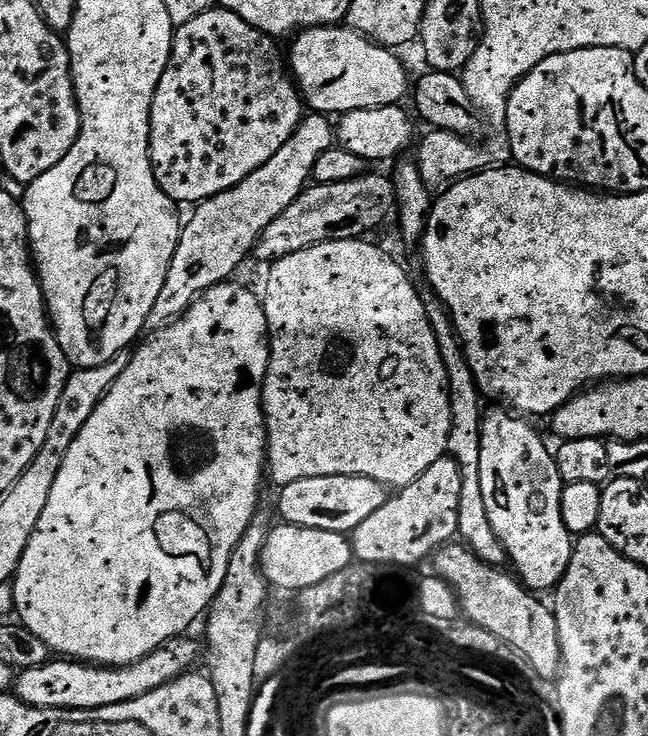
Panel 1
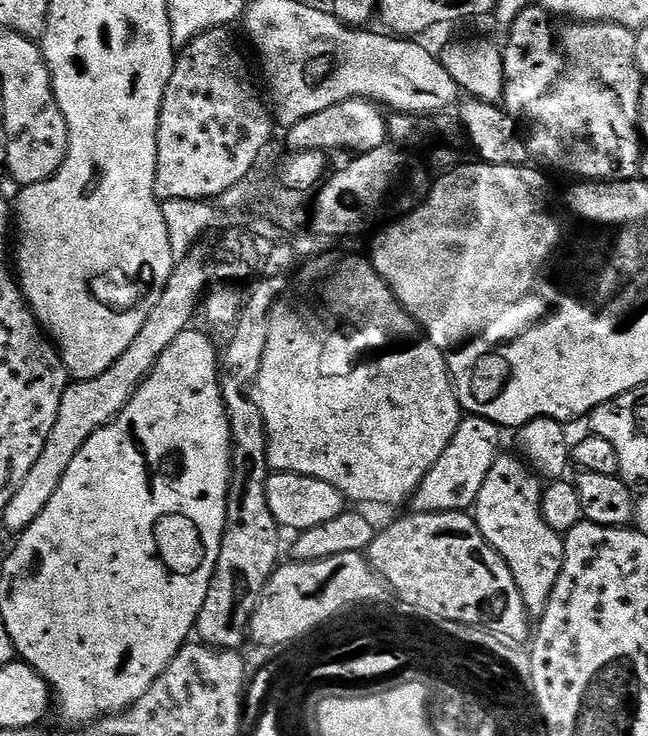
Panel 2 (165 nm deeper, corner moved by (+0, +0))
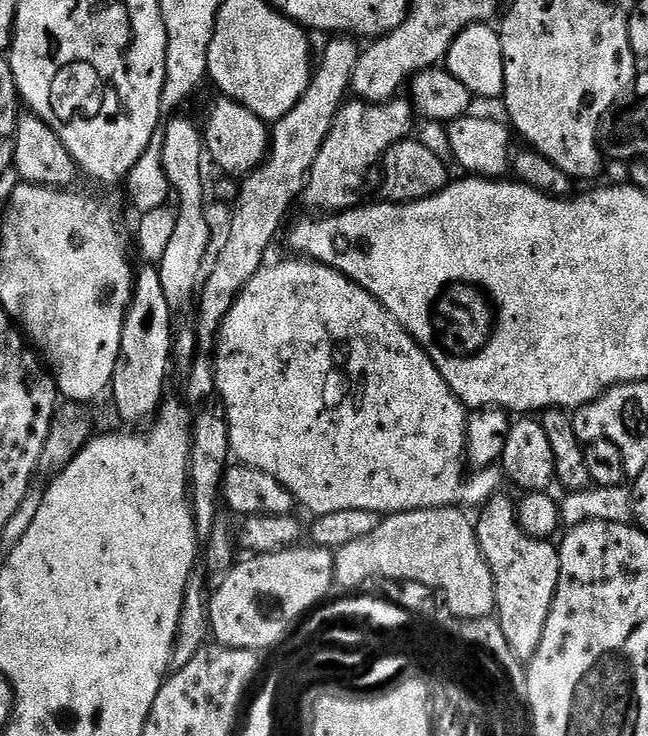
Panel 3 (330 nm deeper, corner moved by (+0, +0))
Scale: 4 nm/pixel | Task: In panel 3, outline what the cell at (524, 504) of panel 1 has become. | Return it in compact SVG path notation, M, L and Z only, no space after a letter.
M497 494L483 505L474 523L480 549L494 578L495 619L500 621L510 650L514 650L521 662L527 662L534 658L534 650L542 642L542 630L546 630L546 618L550 618L550 606L558 586L560 554L555 543L535 540L524 533L516 517L514 500L504 495Z

